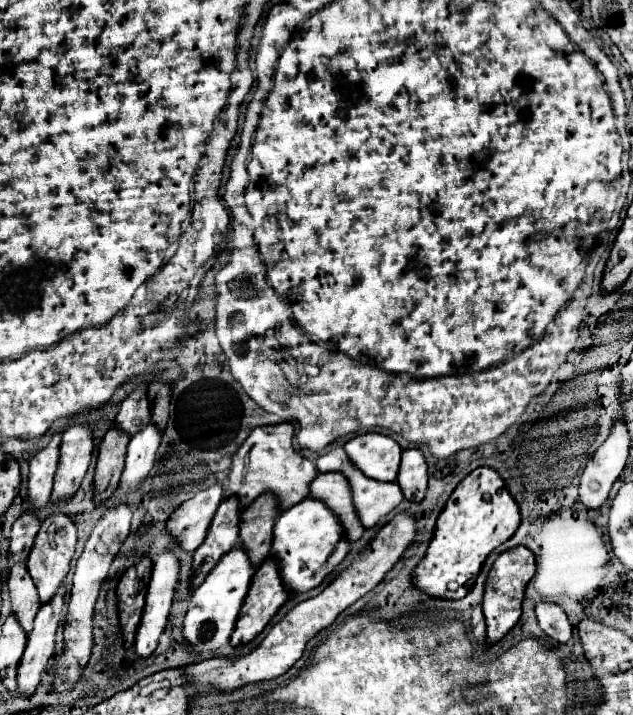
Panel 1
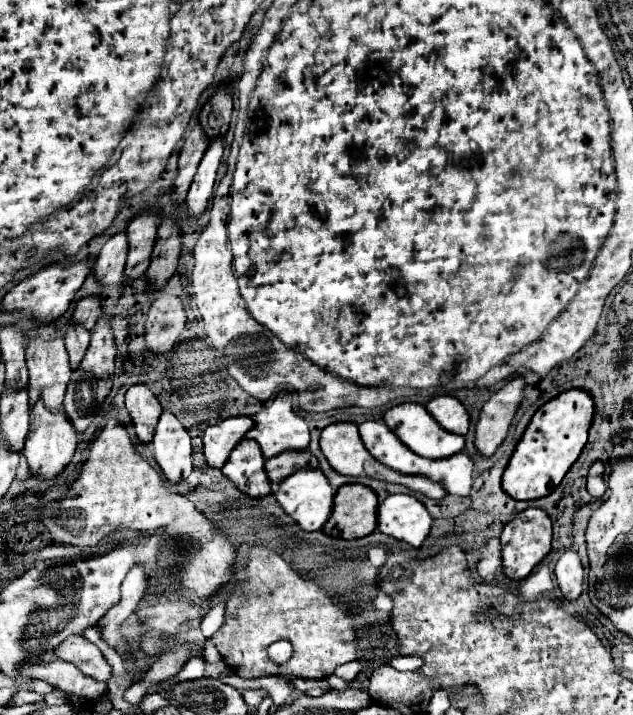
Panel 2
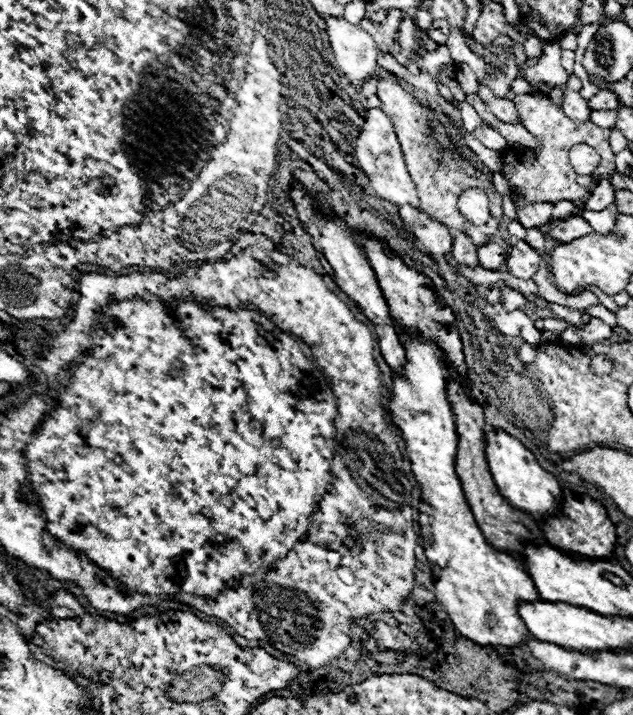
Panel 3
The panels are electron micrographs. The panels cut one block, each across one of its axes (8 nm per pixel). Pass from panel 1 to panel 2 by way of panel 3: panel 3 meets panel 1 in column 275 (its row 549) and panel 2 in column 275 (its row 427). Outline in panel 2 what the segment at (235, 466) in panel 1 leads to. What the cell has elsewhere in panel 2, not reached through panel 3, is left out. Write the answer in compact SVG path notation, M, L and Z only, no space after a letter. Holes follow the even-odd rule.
M282 392L254 416L254 428L246 438L260 444L264 458L272 458L286 450L306 450L310 432L306 420L292 408L292 394Z

